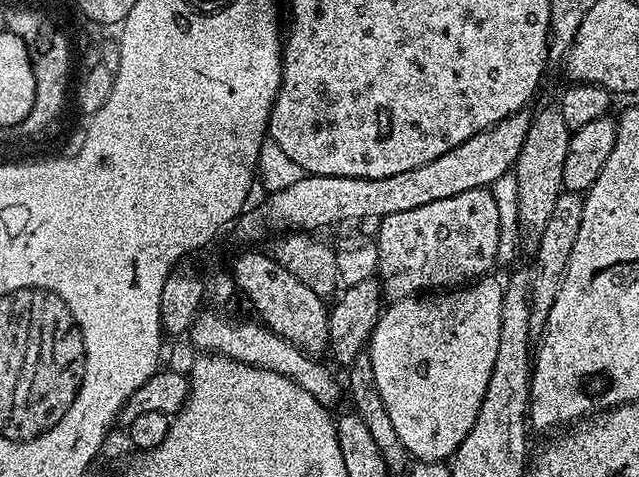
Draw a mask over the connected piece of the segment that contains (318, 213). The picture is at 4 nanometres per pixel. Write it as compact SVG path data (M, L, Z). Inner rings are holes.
M524 110L514 112L509 118L497 122L492 128L473 134L461 146L449 150L449 154L441 154L441 158L433 158L433 162L425 162L425 166L417 166L417 170L405 170L402 174L393 174L389 178L345 178L344 176L309 176L303 175L299 182L288 186L285 190L277 190L266 197L264 204L256 208L248 207L234 221L235 236L244 240L244 245L259 246L270 232L286 234L292 230L319 230L326 224L339 224L342 220L372 220L378 222L389 214L401 214L401 210L417 210L417 206L429 206L429 202L441 202L441 198L453 198L453 194L465 194L465 190L495 186L503 175L510 173L521 154L521 142L525 142L525 134L529 134L532 113Z

